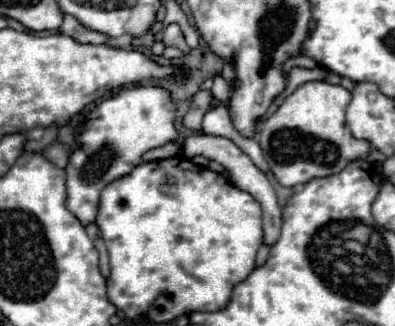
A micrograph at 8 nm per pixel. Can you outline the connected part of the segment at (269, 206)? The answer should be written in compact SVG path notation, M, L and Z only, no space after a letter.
M191 135L183 141L183 147L181 147L183 155L187 159L193 159L195 155L203 155L207 159L215 159L217 163L221 163L229 173L231 173L231 183L237 185L241 191L253 195L261 209L263 209L263 231L265 231L265 243L267 245L273 245L279 237L279 231L281 231L281 207L277 203L277 197L275 197L275 191L273 191L273 185L269 183L269 179L265 177L265 173L261 169L255 167L255 163L227 137L219 137L219 135Z

